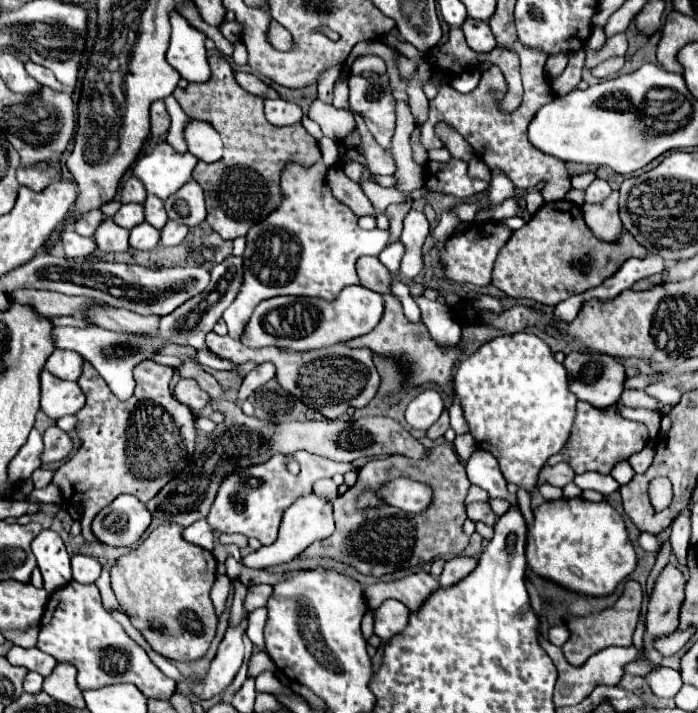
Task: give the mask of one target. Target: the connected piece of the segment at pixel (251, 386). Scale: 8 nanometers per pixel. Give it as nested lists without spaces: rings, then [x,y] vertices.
[[[267,362],[265,364],[259,364],[255,370],[251,370],[245,376],[245,380],[243,380],[243,384],[241,384],[239,392],[237,392],[237,404],[245,402],[257,388],[261,388],[263,384],[267,384],[273,376],[275,376],[275,366],[273,364],[267,364]]]

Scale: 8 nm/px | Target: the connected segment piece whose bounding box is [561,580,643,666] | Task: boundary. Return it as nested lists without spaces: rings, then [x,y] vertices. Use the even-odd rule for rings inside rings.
[[[629,580],[625,586],[623,596],[617,600],[617,604],[613,608],[607,608],[599,614],[591,614],[585,618],[567,618],[567,626],[571,630],[571,638],[563,644],[563,654],[567,658],[567,662],[571,666],[583,666],[587,662],[587,658],[591,658],[593,654],[597,654],[603,648],[609,646],[629,646],[639,614],[641,614],[641,602],[643,602],[643,592],[641,586],[635,580]]]

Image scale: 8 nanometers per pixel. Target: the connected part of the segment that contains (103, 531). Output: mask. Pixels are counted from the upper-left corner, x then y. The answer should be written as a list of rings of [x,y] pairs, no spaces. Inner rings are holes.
[[[117,496],[91,522],[91,532],[105,546],[131,546],[151,524],[151,512],[135,496]]]

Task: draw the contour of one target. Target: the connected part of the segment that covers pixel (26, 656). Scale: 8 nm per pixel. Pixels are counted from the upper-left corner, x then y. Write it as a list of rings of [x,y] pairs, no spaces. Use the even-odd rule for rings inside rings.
[[[13,646],[7,652],[7,660],[13,666],[23,666],[27,670],[39,672],[41,676],[49,676],[57,664],[57,660],[53,656],[47,656],[39,648],[21,648],[21,646]]]

